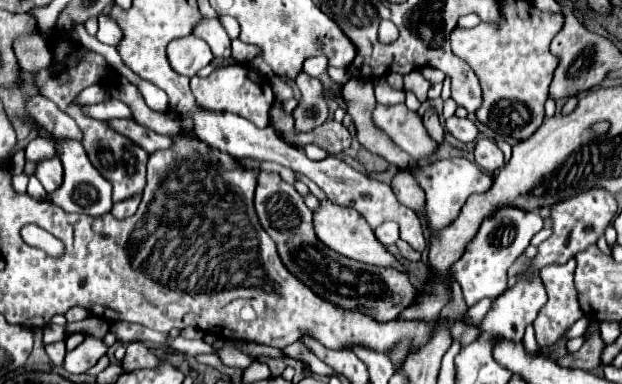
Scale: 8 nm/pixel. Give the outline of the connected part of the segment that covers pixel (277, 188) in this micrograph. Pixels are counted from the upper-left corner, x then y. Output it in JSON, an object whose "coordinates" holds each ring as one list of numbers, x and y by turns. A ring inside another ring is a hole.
{"coordinates":[[260,173,254,197,256,213,264,231,278,245,278,253,284,265,314,293,324,297,336,307,358,309,362,313,372,315,378,321,398,319,404,309,414,305,420,299,420,291,408,281,404,273,388,267,364,265,352,259,346,259,332,249,328,249,322,241,318,241,314,233,314,213,306,207,304,197,296,191,294,185,286,183,278,173]]}

